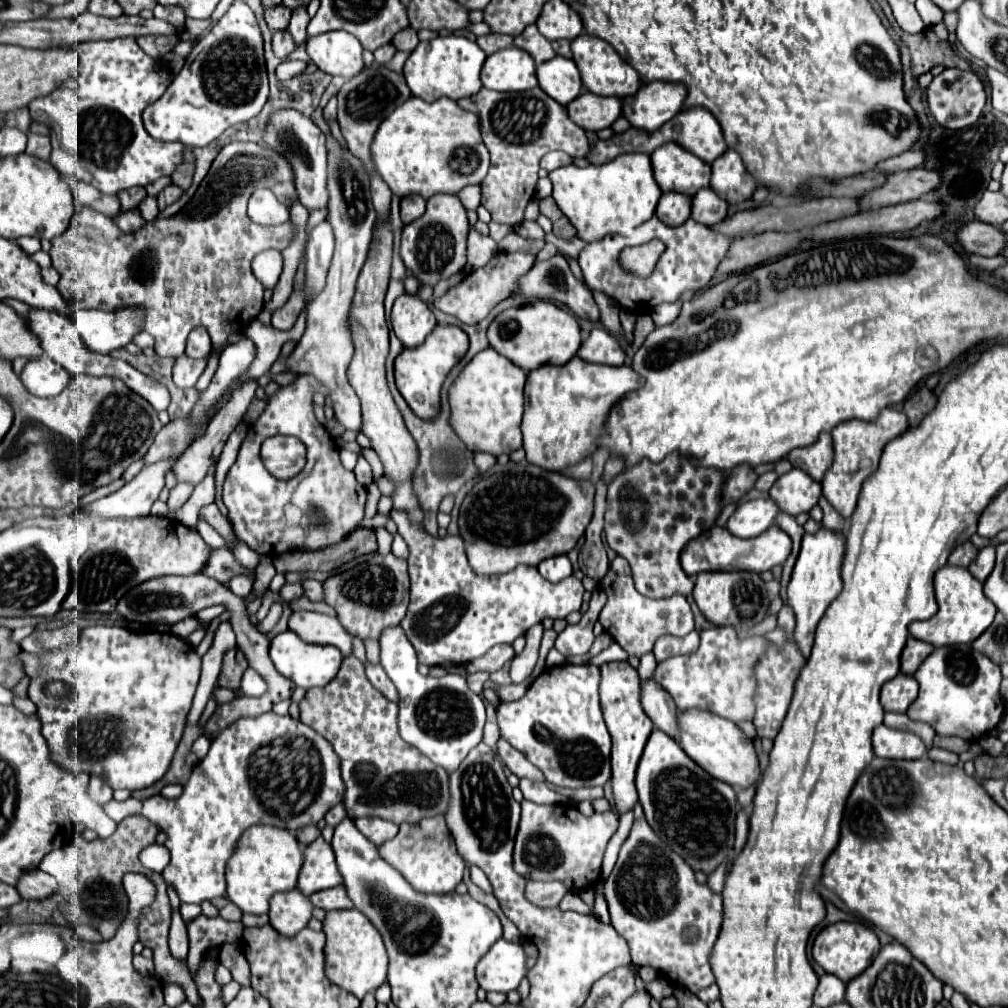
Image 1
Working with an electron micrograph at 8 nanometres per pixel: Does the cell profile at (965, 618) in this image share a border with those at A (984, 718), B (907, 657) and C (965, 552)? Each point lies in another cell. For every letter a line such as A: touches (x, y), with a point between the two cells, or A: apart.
A: touches (952, 644)
B: touches (922, 640)
C: touches (957, 565)

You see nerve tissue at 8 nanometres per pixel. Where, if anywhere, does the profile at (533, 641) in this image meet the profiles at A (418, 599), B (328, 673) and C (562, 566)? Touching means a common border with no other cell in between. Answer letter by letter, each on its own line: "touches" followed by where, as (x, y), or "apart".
A: touches (532, 626)
B: apart
C: apart

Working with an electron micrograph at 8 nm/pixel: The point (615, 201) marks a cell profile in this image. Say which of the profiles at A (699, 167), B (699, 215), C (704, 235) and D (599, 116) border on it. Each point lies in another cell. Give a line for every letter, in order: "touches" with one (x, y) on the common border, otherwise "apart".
A: touches (653, 175)
B: apart
C: touches (607, 235)
D: apart

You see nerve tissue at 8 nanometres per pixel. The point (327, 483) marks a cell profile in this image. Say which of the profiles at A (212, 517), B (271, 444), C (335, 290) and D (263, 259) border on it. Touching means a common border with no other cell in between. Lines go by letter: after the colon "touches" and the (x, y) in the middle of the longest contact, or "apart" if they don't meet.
A: touches (231, 527)
B: touches (267, 467)
C: touches (318, 380)
D: apart

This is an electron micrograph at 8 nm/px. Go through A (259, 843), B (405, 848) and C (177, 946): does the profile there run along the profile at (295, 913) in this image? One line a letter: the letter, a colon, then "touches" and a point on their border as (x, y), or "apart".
A: touches (278, 892)
B: apart
C: apart

